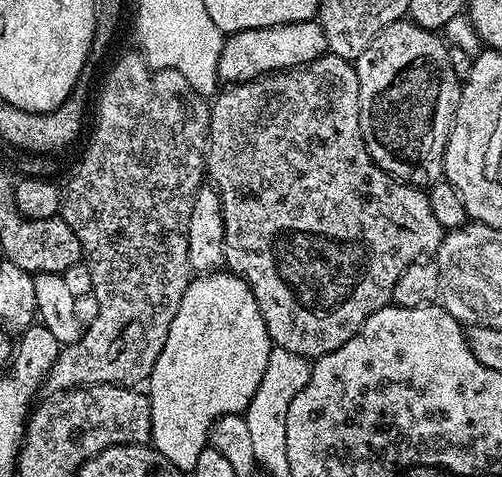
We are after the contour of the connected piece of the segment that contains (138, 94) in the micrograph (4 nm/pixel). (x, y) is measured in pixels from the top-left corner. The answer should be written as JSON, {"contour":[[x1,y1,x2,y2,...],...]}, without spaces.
{"contour":[[142,54,127,55,119,59,111,67,103,88,99,91,99,116,95,119,95,132,87,143,87,152,75,171,75,176,65,183,61,218,67,222,69,229,77,233,79,244,83,247,83,259,93,273,93,294,97,297,99,312,91,323,86,324,83,336,75,343,68,343,60,350,55,364,49,369,45,380,48,392,71,391,75,387,92,383,117,383,121,387,142,384,150,380,153,365,157,365,157,357,161,357,161,349,165,349,165,337,169,337,169,325,173,325,173,317,177,317,177,305,181,305,181,297,185,297,185,289,191,284,193,272,189,265,189,217,193,213,193,201,199,188,204,186,207,170,207,134,209,133,209,117,211,108,208,100,196,93,176,71,160,71,147,64]]}

